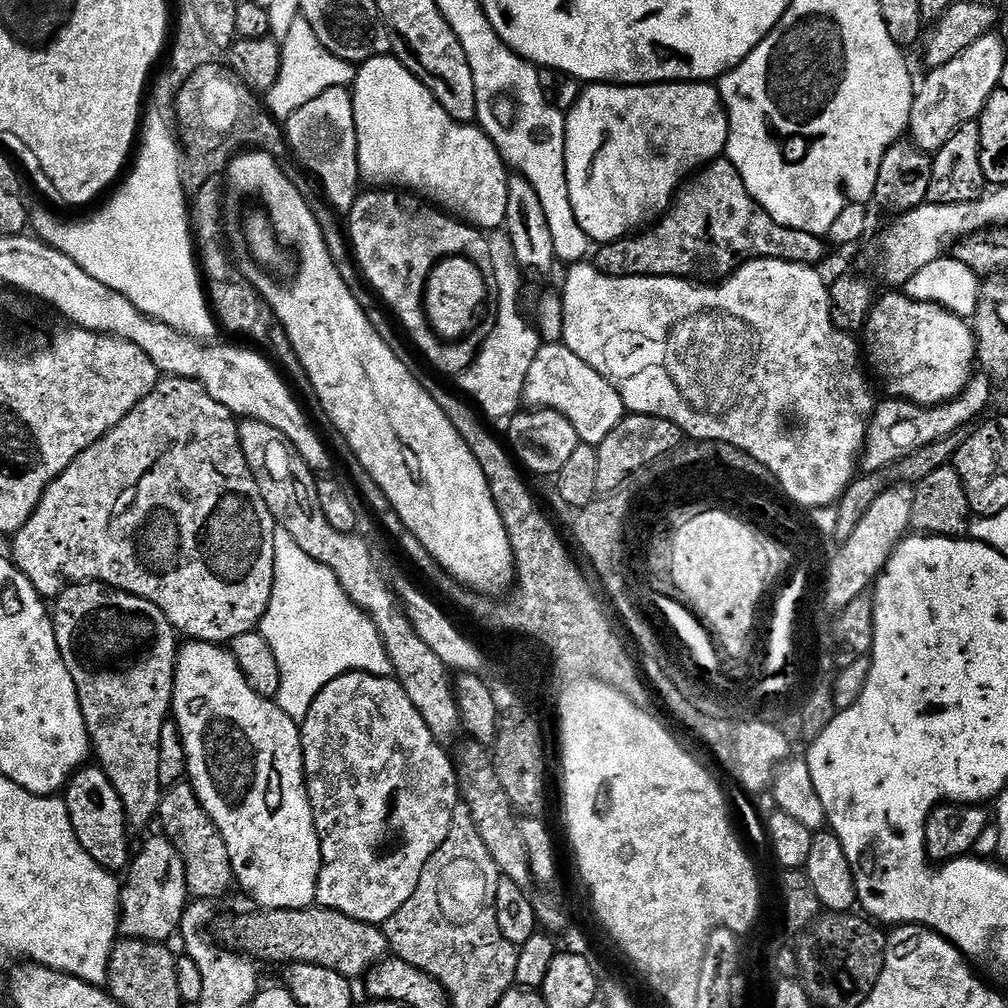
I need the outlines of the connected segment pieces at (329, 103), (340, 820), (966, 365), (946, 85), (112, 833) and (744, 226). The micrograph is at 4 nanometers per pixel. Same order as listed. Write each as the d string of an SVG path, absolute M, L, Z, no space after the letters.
M331 88L322 94L318 94L318 98L306 102L298 110L294 110L294 114L286 120L286 135L294 156L297 156L302 163L308 164L307 171L318 178L328 203L336 209L337 213L347 214L351 212L357 195L362 188L358 138L356 137L351 91L348 88Z
M348 672L344 676L334 678L316 695L299 729L300 749L304 755L304 785L308 791L316 833L320 839L320 873L316 879L316 904L367 924L382 926L408 901L410 894L414 894L418 878L422 878L422 870L426 862L430 862L430 854L434 854L434 850L438 850L438 846L446 842L446 834L450 834L450 818L456 805L462 800L462 788L458 783L458 776L456 780L456 768L452 765L451 758L444 753L445 745L434 738L422 714L418 714L414 702L410 702L406 690L395 678L372 676L369 672Z
M888 290L884 297L871 305L862 329L862 340L866 345L866 360L872 363L874 371L880 375L889 397L907 400L921 406L944 404L960 394L974 375L972 360L977 359L976 338L969 321L956 315L939 304L913 300L900 290Z
M983 35L980 40L966 50L962 50L952 61L946 62L940 68L931 69L924 80L924 85L919 85L912 102L912 113L908 119L908 132L910 133L911 143L916 144L924 152L935 154L937 150L954 134L954 130L959 128L969 118L979 117L984 103L988 100L990 94L1001 87L1004 76L1004 47L1005 41L999 35Z
M98 766L76 769L72 774L72 779L66 785L62 799L68 807L70 822L74 826L76 835L75 840L82 842L82 850L86 850L86 854L90 854L90 858L94 858L94 862L98 862L103 868L127 869L130 864L128 815L124 812L122 798L118 798L118 790L114 790L110 778L106 778L102 769Z
M721 158L711 161L687 182L681 183L668 211L647 230L599 245L595 249L594 267L607 276L678 276L685 282L719 282L722 281L722 268L741 268L752 260L785 260L791 264L819 265L824 256L824 244L821 237L806 230L794 230L778 223L752 197L750 190L746 190L734 165Z

